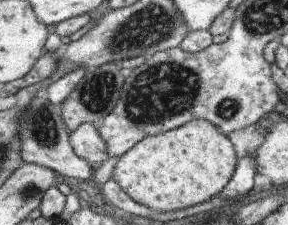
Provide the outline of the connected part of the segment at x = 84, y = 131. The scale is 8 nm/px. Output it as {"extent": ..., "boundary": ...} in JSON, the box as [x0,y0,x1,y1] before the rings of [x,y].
{"extent":[68,124,106,171],"boundary":[[[81,124],[75,131],[68,132],[68,142],[73,153],[90,164],[93,171],[106,159],[105,144],[95,127],[93,124]]]}

